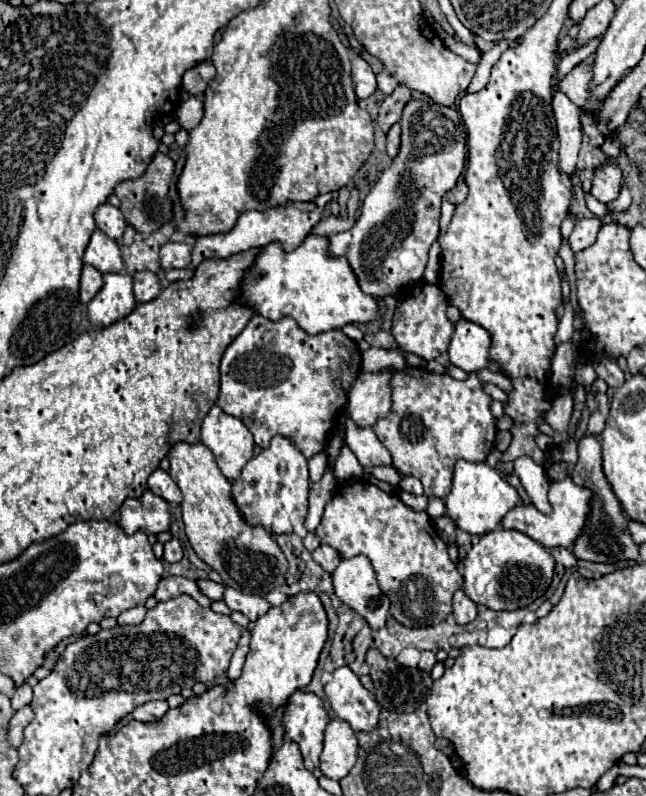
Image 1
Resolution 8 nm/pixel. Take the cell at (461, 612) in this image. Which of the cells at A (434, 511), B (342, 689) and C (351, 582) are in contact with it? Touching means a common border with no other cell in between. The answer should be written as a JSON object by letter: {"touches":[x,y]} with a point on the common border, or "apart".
{"A":"apart","B":"apart","C":"apart"}

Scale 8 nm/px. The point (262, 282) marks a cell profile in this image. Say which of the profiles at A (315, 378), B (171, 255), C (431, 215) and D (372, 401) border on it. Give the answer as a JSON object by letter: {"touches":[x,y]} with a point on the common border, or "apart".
{"A":{"touches":[297,324]},"B":"apart","C":{"touches":[351,268]},"D":"apart"}

